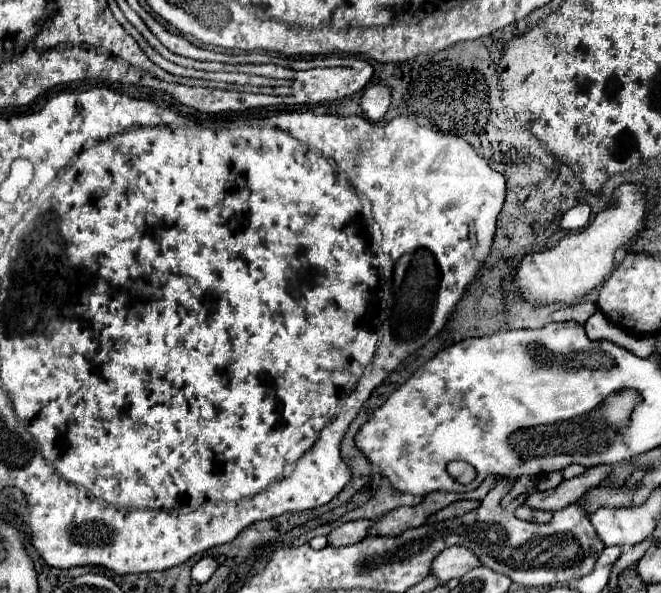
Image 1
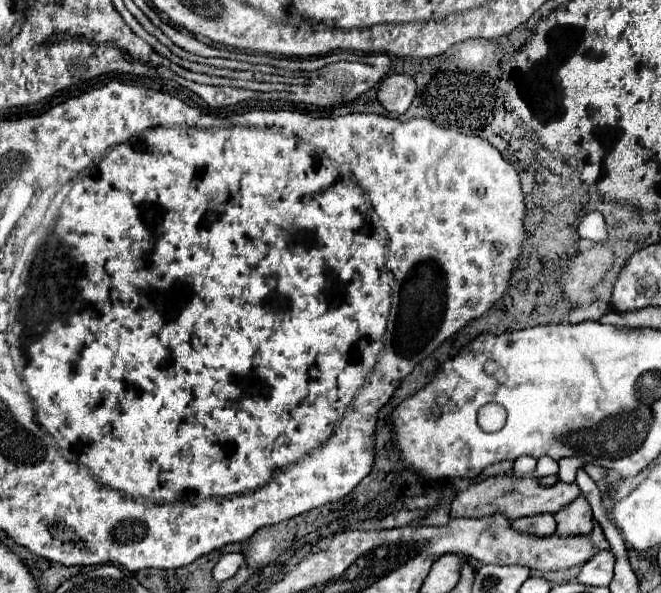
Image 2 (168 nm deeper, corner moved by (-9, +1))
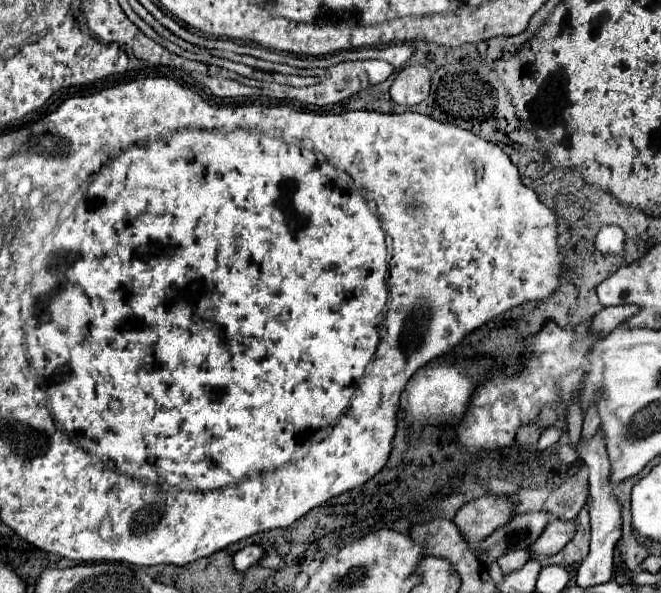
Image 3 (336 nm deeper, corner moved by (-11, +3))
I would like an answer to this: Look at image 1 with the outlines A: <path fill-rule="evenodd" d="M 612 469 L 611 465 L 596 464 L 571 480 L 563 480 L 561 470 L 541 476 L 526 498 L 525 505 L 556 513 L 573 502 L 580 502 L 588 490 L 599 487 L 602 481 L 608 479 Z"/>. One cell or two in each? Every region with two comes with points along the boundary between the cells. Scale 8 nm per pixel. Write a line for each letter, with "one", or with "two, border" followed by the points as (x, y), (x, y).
A: two, border (562, 479), (558, 485), (550, 489), (542, 491), (534, 488)

